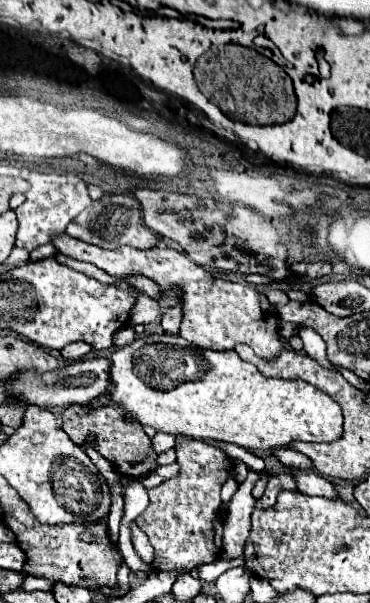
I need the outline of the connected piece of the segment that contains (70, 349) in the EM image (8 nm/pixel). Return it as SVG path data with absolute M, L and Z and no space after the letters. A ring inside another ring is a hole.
M76 342L76 344L66 346L60 354L62 354L62 358L64 358L64 360L78 360L78 358L82 358L82 356L84 356L84 352L82 352L82 350L88 350L88 344L80 344L80 342Z

